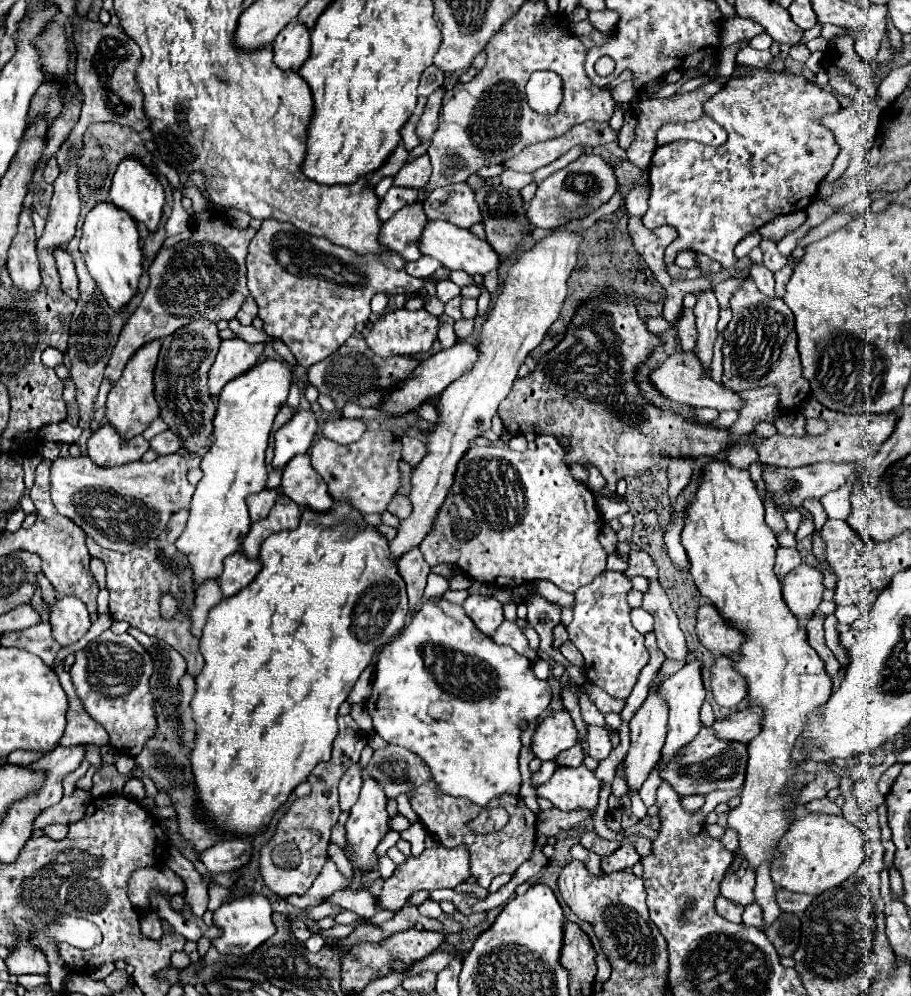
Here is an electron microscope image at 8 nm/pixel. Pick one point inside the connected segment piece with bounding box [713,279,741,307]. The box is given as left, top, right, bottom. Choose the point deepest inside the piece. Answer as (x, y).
(723, 291)

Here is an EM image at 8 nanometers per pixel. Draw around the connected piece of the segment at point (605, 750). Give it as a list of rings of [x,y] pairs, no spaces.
[[[589,725],[587,727],[587,755],[591,755],[597,761],[607,759],[611,753],[611,741],[605,727]]]

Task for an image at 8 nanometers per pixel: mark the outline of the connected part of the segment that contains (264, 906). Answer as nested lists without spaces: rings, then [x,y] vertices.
[[[249,893],[249,895],[243,895],[243,897],[237,897],[237,899],[223,903],[213,913],[213,925],[217,929],[221,929],[221,935],[211,941],[213,947],[223,955],[241,957],[241,955],[253,953],[261,943],[265,943],[277,931],[271,915],[273,915],[273,909],[271,909],[269,899],[265,895],[259,895],[259,893]]]

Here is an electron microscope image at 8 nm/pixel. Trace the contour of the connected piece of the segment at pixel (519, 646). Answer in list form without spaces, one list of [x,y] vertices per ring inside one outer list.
[[[503,621],[491,639],[493,639],[495,643],[499,643],[499,645],[509,645],[509,647],[513,647],[517,653],[525,655],[529,661],[535,661],[535,659],[537,659],[537,653],[527,645],[525,635],[521,633],[519,625],[513,623],[513,621]]]

